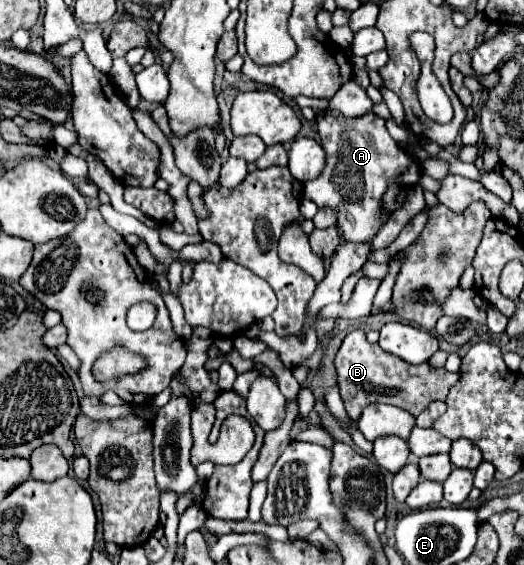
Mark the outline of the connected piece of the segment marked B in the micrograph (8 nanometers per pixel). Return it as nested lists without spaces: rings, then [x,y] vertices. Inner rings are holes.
[[[353,330],[345,336],[337,356],[337,384],[344,402],[347,416],[355,422],[355,418],[361,414],[361,410],[369,404],[383,402],[399,406],[413,416],[419,416],[421,410],[433,402],[433,400],[445,400],[449,394],[449,388],[459,380],[459,372],[445,372],[443,368],[433,370],[427,364],[407,364],[401,358],[395,358],[393,354],[387,354],[379,348],[379,344],[369,344],[365,338],[365,330]]]

